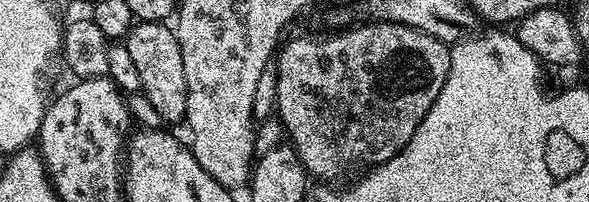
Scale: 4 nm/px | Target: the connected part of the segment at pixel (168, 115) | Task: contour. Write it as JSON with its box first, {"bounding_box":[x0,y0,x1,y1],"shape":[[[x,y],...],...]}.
{"bounding_box":[122,21,188,122],"shape":[[[136,21],[122,43],[130,51],[130,59],[138,66],[140,93],[148,100],[148,105],[164,121],[183,122],[188,116],[186,107],[186,67],[182,67],[182,47],[176,38],[176,30],[171,24],[162,21]]]}

